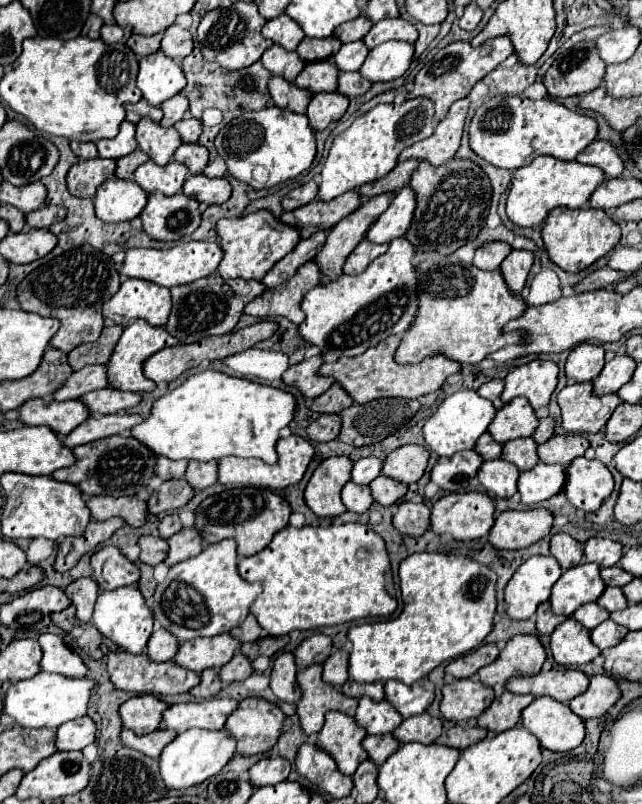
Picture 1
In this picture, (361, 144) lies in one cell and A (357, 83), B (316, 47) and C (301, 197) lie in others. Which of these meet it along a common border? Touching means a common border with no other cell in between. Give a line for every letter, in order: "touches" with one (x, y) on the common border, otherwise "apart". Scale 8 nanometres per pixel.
A: apart
B: apart
C: touches (318, 187)

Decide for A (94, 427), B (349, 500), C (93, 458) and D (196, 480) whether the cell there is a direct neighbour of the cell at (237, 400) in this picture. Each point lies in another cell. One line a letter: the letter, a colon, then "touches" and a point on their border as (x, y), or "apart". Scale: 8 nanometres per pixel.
A: touches (137, 424)
B: apart
C: touches (143, 443)
D: touches (203, 460)

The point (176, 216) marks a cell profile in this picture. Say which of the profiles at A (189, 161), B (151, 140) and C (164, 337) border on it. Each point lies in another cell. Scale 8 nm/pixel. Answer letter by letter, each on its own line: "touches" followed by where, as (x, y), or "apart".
A: apart
B: apart
C: apart

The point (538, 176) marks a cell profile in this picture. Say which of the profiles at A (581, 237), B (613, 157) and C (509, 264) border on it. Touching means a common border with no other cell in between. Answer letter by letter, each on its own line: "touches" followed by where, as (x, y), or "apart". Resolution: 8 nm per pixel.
A: touches (562, 206)
B: touches (592, 164)
C: apart

